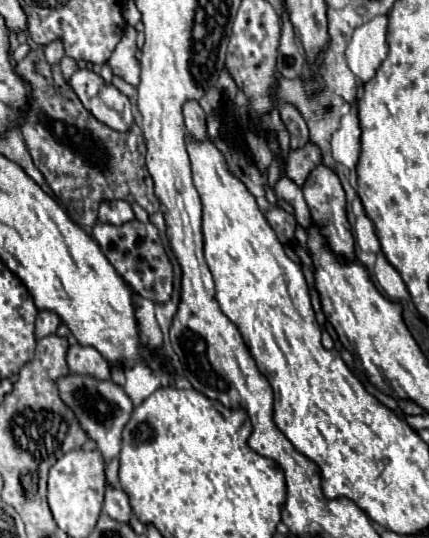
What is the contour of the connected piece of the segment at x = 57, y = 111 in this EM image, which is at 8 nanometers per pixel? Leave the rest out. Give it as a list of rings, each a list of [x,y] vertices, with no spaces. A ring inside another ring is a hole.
[[[32,47],[32,51],[16,63],[18,77],[32,89],[20,133],[34,165],[44,175],[70,219],[78,227],[92,227],[98,219],[102,199],[136,201],[150,215],[156,213],[160,201],[154,195],[154,181],[146,171],[146,141],[142,129],[134,123],[130,131],[120,133],[100,123],[84,109],[70,83],[62,77],[60,67],[46,63],[42,51],[42,47]]]

